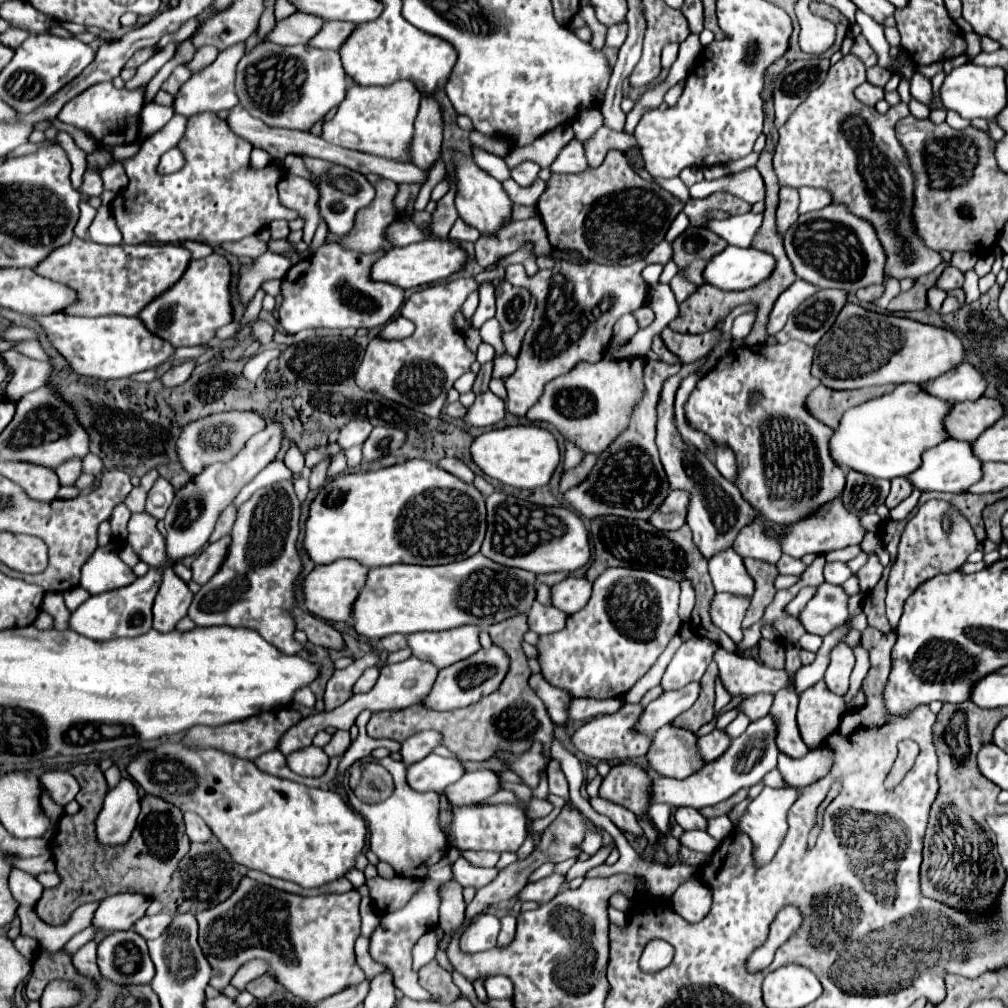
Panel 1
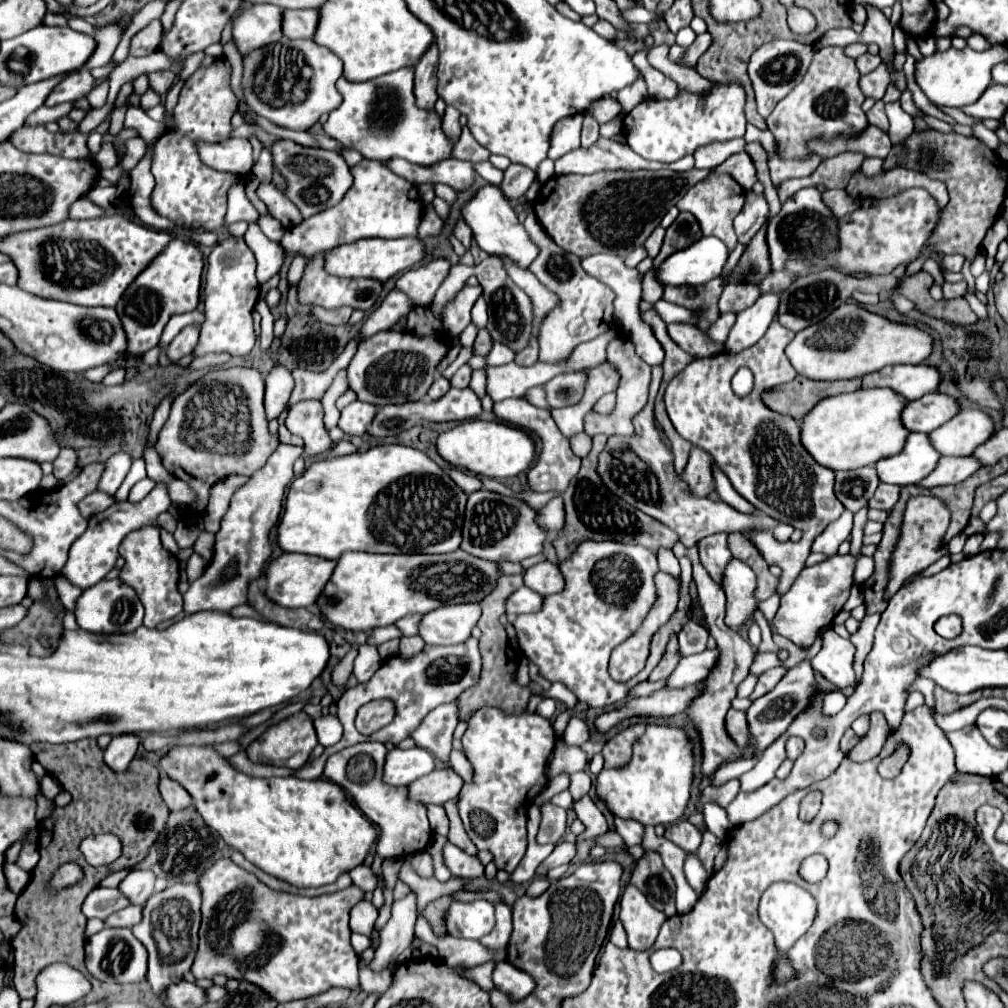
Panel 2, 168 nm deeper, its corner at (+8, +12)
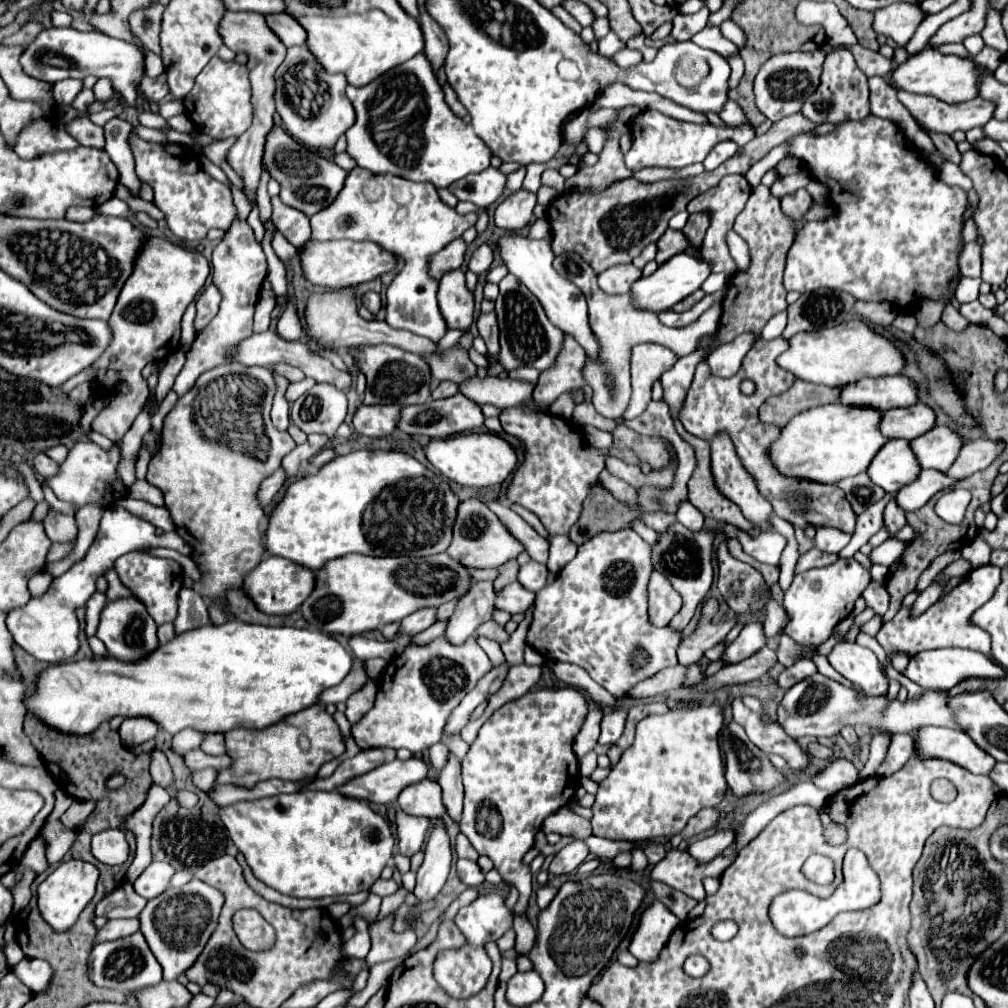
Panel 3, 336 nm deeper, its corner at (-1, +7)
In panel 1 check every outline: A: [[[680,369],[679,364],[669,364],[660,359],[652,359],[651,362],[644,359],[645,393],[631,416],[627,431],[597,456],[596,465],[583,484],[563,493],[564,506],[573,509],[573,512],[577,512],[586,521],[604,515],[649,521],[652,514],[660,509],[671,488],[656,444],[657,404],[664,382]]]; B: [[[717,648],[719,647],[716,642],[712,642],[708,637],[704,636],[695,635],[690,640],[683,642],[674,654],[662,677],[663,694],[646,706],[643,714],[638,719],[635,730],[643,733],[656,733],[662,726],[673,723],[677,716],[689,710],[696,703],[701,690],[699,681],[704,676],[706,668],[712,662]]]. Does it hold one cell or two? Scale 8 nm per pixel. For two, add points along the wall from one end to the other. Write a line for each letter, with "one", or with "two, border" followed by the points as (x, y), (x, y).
A: one
B: two, border (698, 681), (692, 680), (682, 687), (664, 691)

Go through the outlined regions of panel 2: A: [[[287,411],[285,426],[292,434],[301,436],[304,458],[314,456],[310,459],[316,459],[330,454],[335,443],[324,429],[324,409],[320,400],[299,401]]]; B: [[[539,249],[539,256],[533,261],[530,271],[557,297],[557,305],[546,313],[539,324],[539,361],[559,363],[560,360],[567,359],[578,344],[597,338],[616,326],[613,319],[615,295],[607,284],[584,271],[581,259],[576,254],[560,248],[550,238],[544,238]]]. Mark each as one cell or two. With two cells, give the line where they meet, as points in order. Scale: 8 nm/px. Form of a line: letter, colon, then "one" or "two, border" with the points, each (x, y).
A: one
B: one

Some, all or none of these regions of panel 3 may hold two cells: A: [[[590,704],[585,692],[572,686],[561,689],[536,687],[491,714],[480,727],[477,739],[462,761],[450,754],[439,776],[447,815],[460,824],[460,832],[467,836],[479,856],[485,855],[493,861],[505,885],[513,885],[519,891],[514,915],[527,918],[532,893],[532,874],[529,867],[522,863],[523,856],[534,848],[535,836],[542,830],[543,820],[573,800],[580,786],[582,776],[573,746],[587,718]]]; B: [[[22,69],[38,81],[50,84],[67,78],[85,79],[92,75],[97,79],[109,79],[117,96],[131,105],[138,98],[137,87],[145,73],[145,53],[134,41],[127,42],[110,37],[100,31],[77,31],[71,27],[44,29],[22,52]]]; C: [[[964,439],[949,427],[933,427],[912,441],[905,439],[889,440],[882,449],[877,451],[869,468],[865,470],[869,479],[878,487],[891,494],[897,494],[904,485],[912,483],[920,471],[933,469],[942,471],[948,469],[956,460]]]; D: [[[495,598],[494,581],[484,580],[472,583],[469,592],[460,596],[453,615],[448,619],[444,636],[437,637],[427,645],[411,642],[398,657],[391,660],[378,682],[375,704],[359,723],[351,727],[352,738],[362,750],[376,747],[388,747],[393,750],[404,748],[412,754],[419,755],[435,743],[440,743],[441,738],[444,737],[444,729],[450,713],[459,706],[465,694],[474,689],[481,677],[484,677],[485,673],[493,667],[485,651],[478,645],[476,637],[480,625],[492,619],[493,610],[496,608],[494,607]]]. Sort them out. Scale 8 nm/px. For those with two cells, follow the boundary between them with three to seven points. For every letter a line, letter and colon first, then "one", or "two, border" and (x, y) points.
A: two, border (461, 761), (460, 774), (463, 785), (463, 807), (461, 809), (460, 823)
B: one
C: two, border (909, 441), (909, 447), (921, 470)
D: two, border (443, 636), (455, 644), (459, 644), (471, 636), (476, 636)

